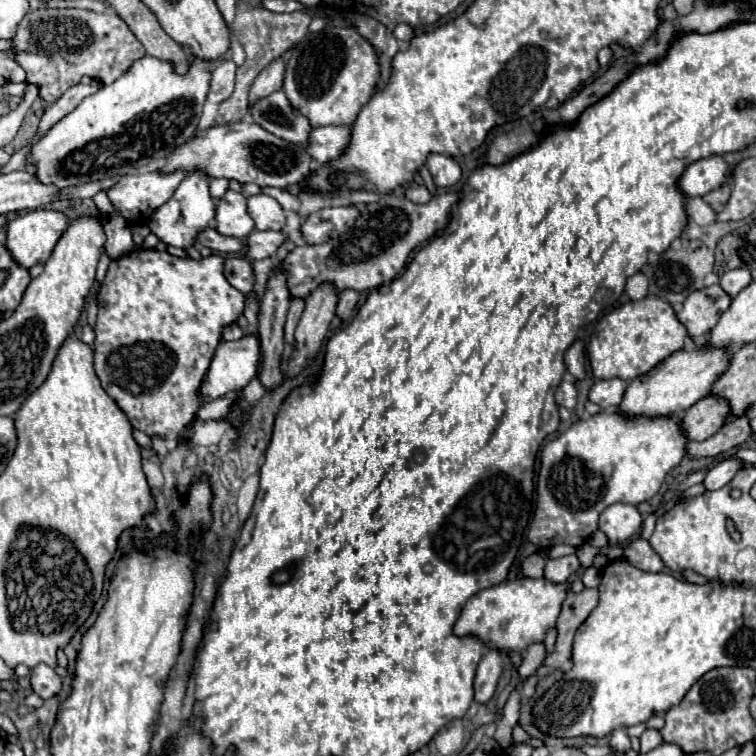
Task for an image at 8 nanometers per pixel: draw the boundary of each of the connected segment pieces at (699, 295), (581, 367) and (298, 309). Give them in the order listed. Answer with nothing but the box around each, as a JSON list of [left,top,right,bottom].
[[678,284,732,336],[564,340,586,380],[284,300,304,344]]

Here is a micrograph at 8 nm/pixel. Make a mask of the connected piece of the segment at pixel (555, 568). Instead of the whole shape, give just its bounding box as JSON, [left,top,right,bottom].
[544,556,580,582]

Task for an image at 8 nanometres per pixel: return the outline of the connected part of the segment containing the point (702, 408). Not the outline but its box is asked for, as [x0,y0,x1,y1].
[682,396,732,440]

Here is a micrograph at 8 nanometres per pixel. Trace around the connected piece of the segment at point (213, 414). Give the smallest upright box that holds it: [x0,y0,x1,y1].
[198,398,230,422]

